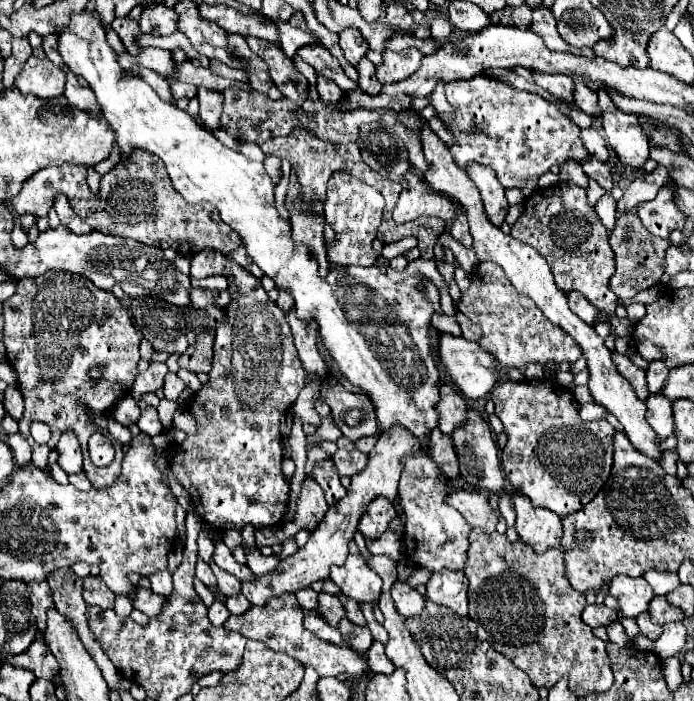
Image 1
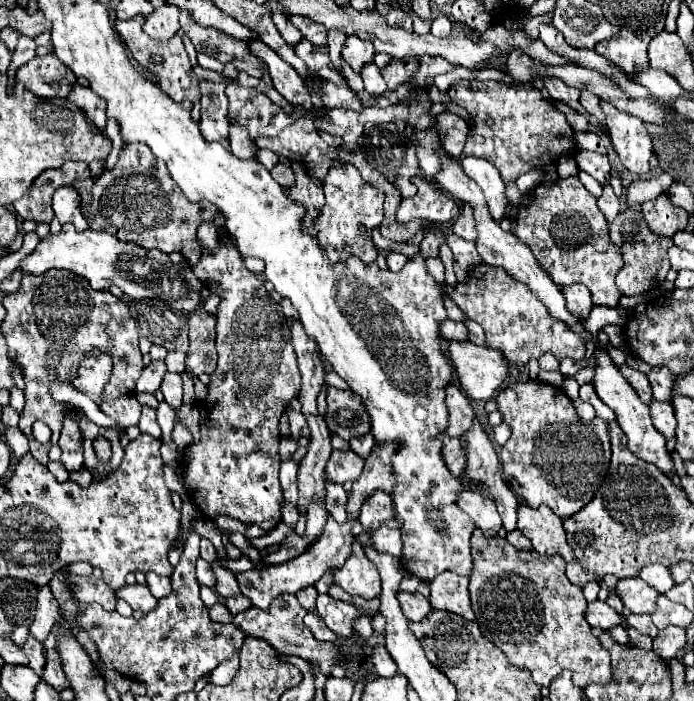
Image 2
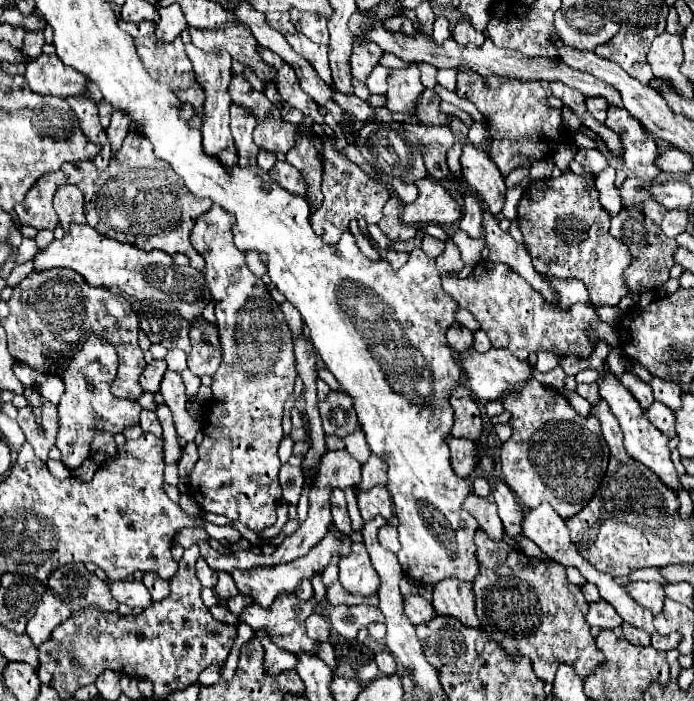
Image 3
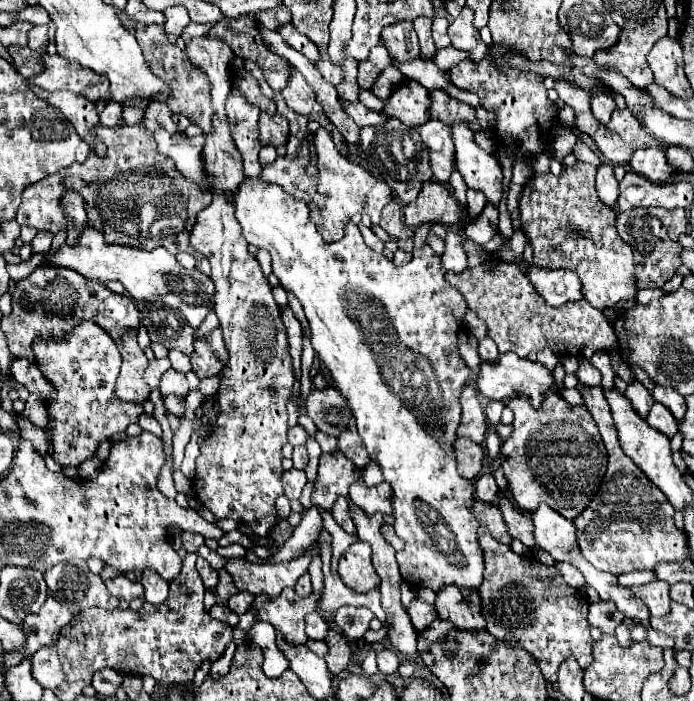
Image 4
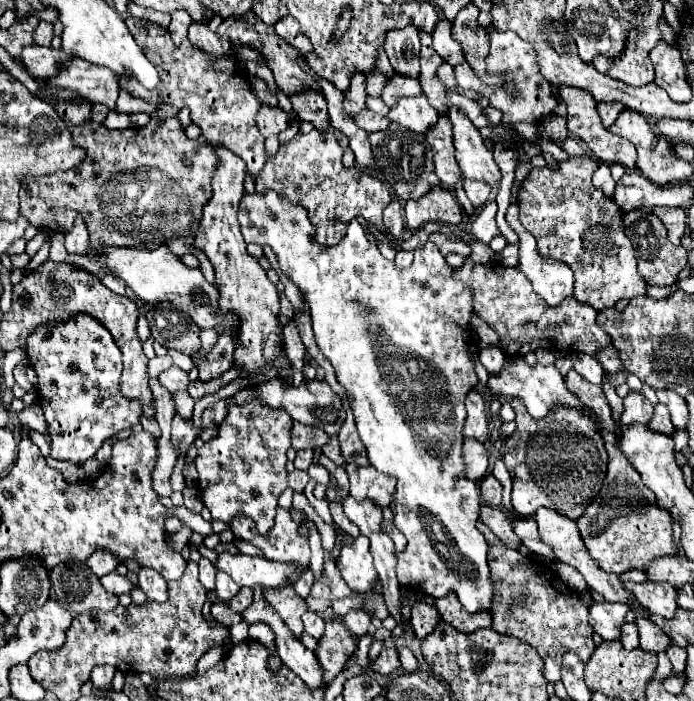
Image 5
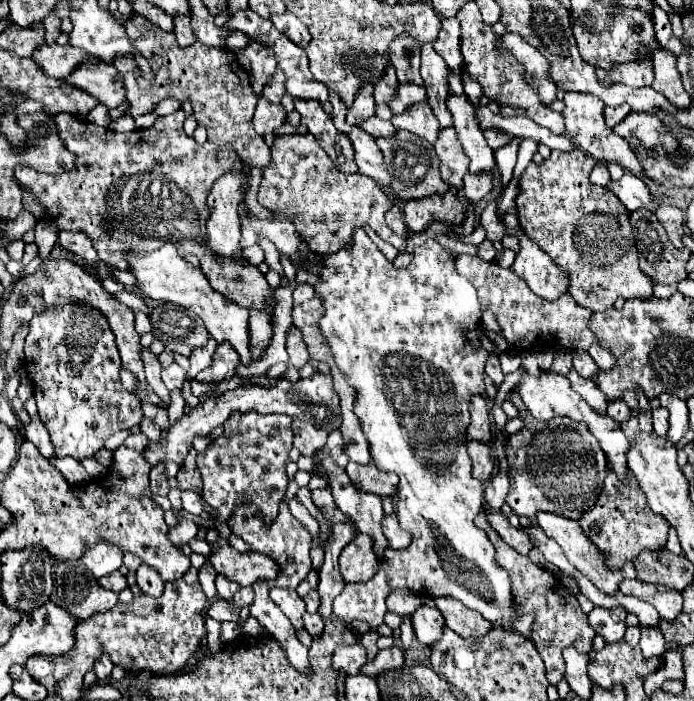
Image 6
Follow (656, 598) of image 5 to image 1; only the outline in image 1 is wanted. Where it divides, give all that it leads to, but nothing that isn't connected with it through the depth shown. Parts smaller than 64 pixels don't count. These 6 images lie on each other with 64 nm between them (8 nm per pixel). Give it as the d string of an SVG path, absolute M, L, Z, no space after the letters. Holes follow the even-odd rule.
M616 576L610 584L610 594L620 602L624 616L636 618L638 614L648 610L654 592L650 584L643 577L630 578L630 576Z

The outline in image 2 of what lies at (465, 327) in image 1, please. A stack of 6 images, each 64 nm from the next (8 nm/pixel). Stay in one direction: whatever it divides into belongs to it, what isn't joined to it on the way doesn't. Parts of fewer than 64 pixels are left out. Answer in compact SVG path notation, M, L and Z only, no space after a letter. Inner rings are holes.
M468 320L466 322L466 326L468 326L468 330L470 330L470 342L474 342L474 344L478 344L478 346L484 346L484 330L476 324L476 322L472 322L472 320Z

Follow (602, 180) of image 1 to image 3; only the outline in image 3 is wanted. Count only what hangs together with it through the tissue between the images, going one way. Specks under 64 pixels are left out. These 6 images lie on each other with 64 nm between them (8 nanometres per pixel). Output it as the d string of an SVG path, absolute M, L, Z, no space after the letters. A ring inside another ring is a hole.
M578 148L578 152L576 152L576 162L580 162L584 168L588 168L594 176L598 176L606 166L608 166L608 162L606 162L606 158L598 152L598 150L594 150L594 148Z

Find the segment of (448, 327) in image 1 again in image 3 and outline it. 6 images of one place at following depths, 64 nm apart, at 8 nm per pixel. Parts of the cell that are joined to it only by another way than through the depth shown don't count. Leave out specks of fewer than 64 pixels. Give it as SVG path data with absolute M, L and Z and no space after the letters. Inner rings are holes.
M458 322L452 324L452 328L448 330L446 338L448 338L450 346L452 346L456 352L460 352L460 354L466 352L466 350L470 350L470 348L474 346L474 334L472 334L466 326L462 326L462 324L458 324Z

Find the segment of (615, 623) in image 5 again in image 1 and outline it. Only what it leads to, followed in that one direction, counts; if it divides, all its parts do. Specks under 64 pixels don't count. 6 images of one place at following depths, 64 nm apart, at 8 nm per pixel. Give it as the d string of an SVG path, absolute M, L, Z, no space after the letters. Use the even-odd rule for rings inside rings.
M588 604L588 608L582 612L582 620L596 628L596 626L608 626L616 620L616 610L604 606L604 604Z

